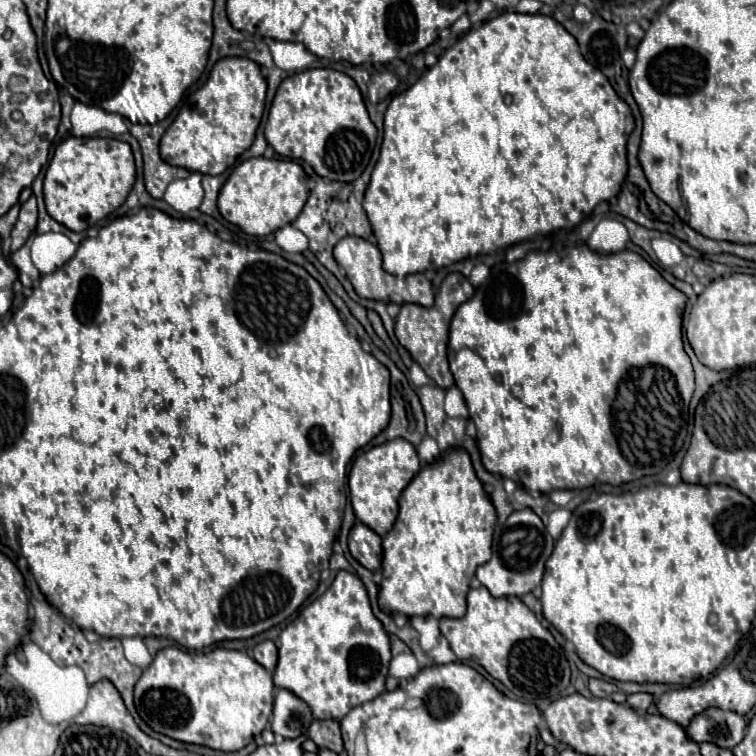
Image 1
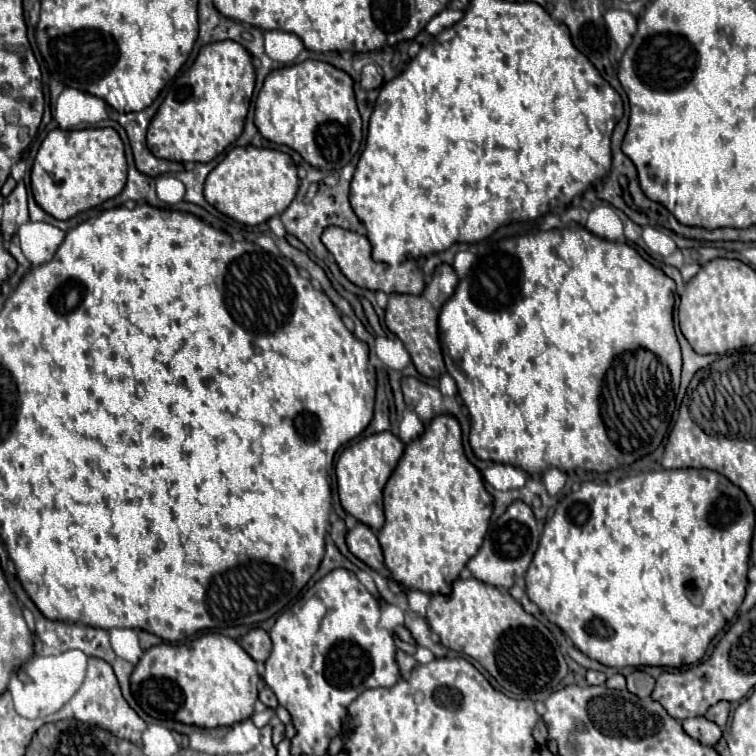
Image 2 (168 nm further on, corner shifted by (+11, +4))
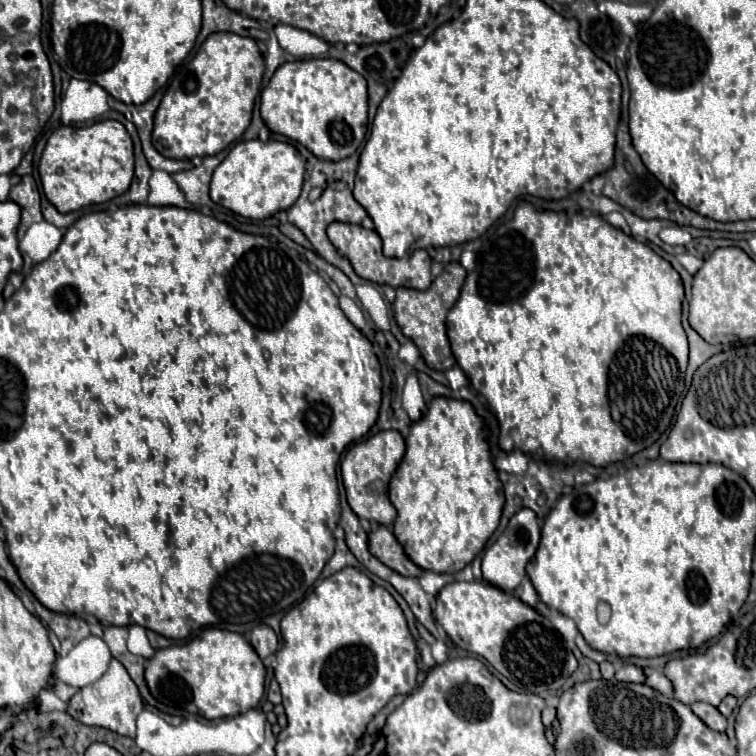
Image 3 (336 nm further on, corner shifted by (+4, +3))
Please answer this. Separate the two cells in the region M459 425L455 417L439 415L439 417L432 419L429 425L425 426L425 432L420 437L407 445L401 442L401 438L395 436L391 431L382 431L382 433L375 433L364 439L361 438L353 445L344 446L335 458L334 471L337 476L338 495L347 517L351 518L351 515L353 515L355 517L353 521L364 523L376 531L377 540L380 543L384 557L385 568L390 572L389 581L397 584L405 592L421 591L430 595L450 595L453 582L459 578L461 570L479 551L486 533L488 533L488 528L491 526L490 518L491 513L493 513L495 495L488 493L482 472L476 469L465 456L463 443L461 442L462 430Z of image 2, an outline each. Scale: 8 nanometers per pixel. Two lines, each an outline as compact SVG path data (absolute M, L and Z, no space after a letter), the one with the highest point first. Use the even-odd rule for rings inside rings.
M439 415L432 419L425 426L425 432L405 446L405 452L383 490L385 522L376 536L385 568L390 572L389 581L405 592L450 595L453 582L479 551L491 526L495 495L488 493L482 472L465 456L459 425L457 419L450 415Z
M382 431L361 438L353 445L346 445L335 458L334 471L337 478L338 495L347 517L361 522L378 532L385 522L383 490L394 468L405 452L405 444L391 431Z

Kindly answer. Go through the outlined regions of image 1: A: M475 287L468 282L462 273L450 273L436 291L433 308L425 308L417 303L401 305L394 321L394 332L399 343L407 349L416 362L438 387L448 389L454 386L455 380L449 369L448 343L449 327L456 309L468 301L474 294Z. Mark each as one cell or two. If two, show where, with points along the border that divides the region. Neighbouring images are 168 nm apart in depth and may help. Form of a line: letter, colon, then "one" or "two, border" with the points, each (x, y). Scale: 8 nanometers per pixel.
A: one

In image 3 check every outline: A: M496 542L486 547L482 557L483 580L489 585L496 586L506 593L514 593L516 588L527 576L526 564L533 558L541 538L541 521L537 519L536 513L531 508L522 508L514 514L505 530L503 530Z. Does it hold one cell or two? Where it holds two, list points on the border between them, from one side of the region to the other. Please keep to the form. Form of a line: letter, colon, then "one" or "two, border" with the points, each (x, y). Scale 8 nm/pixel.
A: one

